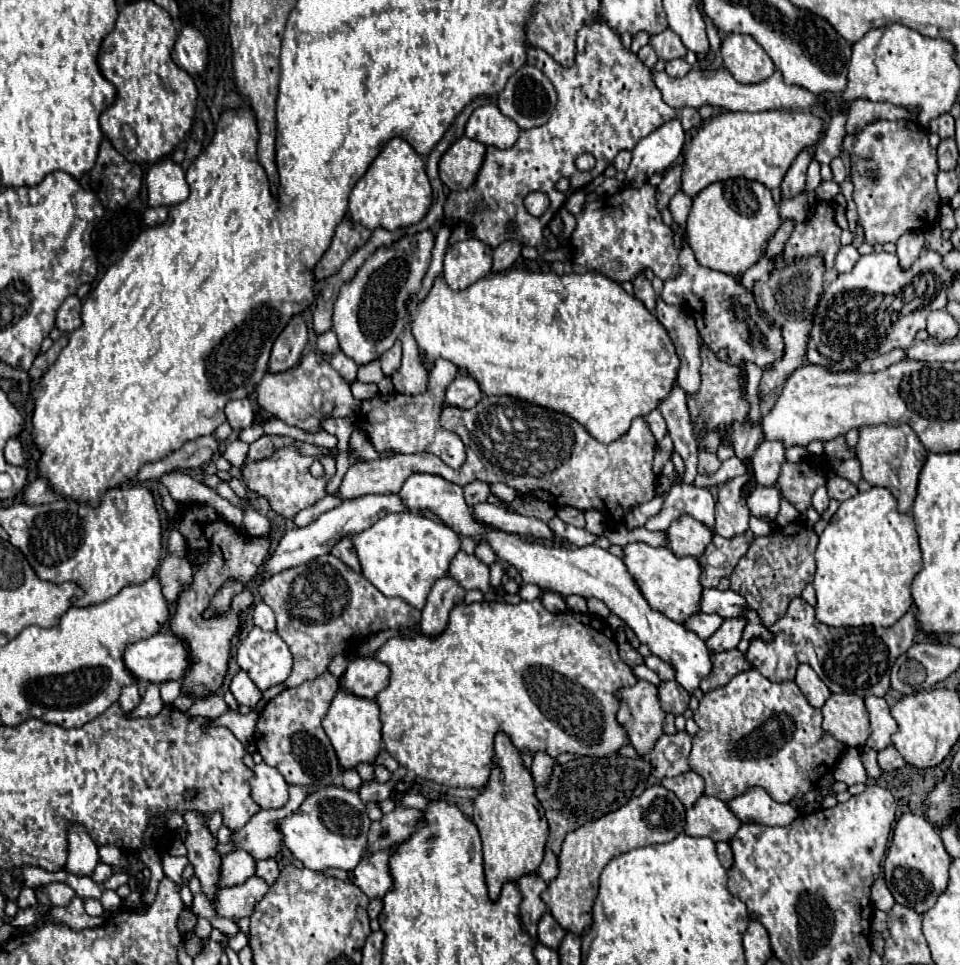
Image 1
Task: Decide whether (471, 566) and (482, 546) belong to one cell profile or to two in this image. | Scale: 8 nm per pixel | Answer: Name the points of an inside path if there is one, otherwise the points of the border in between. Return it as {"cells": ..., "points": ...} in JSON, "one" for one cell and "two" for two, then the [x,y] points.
{"cells":"two","points":[[474,554],[475,557],[477,557],[477,559],[480,559],[481,561],[483,561],[483,563],[486,563],[489,566]]}

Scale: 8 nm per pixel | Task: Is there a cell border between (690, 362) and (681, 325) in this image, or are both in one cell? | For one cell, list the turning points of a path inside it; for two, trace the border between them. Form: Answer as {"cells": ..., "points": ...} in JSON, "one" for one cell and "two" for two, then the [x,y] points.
{"cells":"one","points":[[690,344]]}

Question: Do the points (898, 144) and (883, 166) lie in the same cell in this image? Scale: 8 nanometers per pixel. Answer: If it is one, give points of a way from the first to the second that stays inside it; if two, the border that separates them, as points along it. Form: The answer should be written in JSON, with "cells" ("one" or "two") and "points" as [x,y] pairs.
{"cells":"one","points":[[888,155]]}

